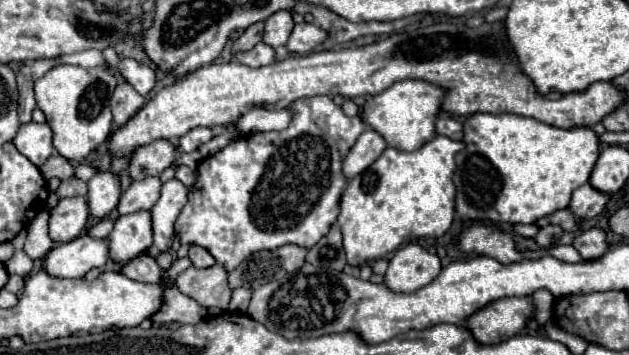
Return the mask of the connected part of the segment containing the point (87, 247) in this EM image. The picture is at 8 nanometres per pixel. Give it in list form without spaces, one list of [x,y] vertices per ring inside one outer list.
[[[78,236],[72,242],[56,244],[44,258],[44,270],[56,278],[82,278],[90,268],[100,268],[108,262],[106,240]]]

